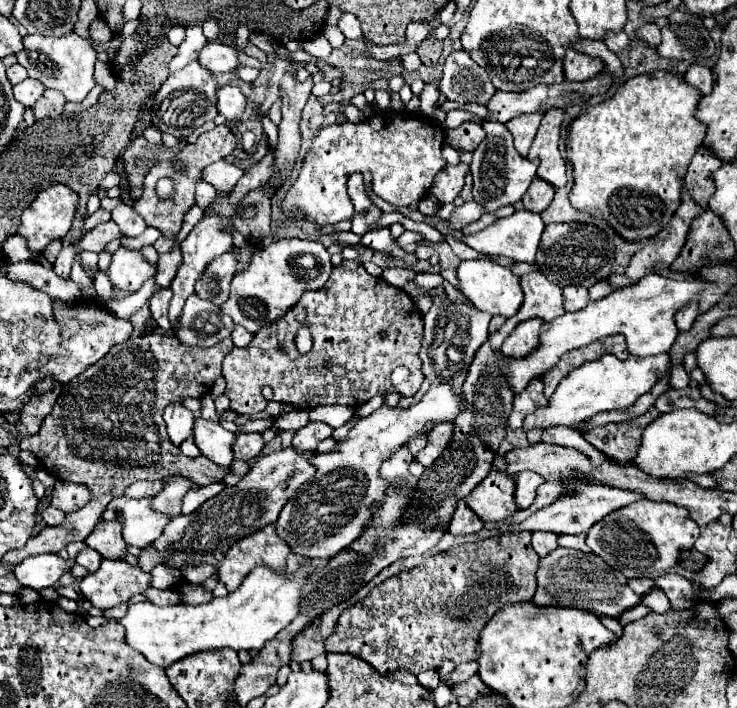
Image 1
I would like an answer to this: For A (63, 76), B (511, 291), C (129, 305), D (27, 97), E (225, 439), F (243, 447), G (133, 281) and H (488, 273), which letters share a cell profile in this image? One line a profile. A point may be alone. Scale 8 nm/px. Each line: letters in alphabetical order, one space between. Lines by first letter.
A
B H
C
D
E
F
G

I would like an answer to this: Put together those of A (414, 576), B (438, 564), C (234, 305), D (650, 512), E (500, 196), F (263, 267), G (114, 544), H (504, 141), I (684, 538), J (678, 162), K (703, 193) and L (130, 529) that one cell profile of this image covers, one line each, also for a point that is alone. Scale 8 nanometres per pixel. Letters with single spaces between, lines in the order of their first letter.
A B
C F
D I
E H
G
J
K
L

